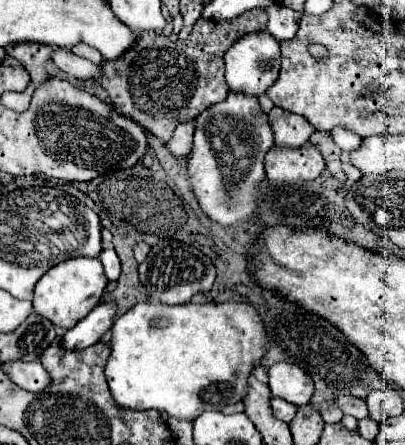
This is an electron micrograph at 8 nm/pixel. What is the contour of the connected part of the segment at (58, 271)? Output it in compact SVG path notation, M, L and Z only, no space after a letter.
M80 256L80 258L66 260L58 266L52 266L38 280L38 286L34 290L34 300L32 300L34 312L40 314L42 318L48 318L54 326L68 330L68 328L76 326L76 322L82 320L100 302L100 296L102 296L106 284L108 284L108 280L104 276L100 258Z

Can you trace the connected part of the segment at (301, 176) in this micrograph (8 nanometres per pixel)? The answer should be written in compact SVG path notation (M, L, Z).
M306 144L298 150L274 146L266 154L266 178L274 186L314 182L322 170L324 158L312 144Z

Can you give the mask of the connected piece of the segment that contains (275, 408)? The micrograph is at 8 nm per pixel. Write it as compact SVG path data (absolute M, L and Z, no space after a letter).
M272 398L270 400L270 406L272 406L272 412L282 420L282 422L290 422L296 414L296 406L292 406L290 402L286 400L280 400L280 398Z

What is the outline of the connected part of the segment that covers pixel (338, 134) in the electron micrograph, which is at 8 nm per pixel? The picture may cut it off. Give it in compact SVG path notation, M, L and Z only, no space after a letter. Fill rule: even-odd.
M336 128L336 130L332 132L332 138L334 138L336 146L338 146L342 152L346 152L346 154L354 152L354 148L358 148L360 142L362 142L362 138L358 138L356 134L352 134L350 130L344 130L344 128Z

